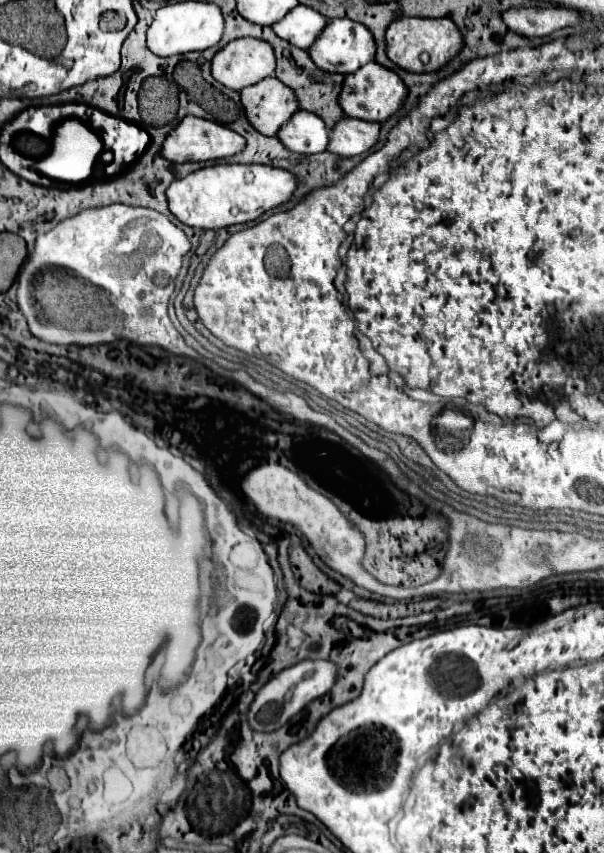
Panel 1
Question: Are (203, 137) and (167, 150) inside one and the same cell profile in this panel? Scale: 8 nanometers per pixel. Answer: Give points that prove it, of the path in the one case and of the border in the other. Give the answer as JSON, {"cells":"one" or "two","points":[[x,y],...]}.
{"cells":"one","points":[[201,145]]}

